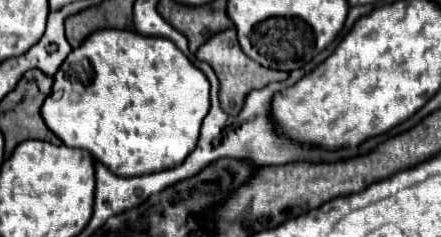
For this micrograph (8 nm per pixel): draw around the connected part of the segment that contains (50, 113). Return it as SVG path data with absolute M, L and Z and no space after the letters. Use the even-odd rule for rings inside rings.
M102 28L58 68L42 116L66 146L92 152L118 176L138 176L178 166L194 150L208 108L206 76L172 40Z

